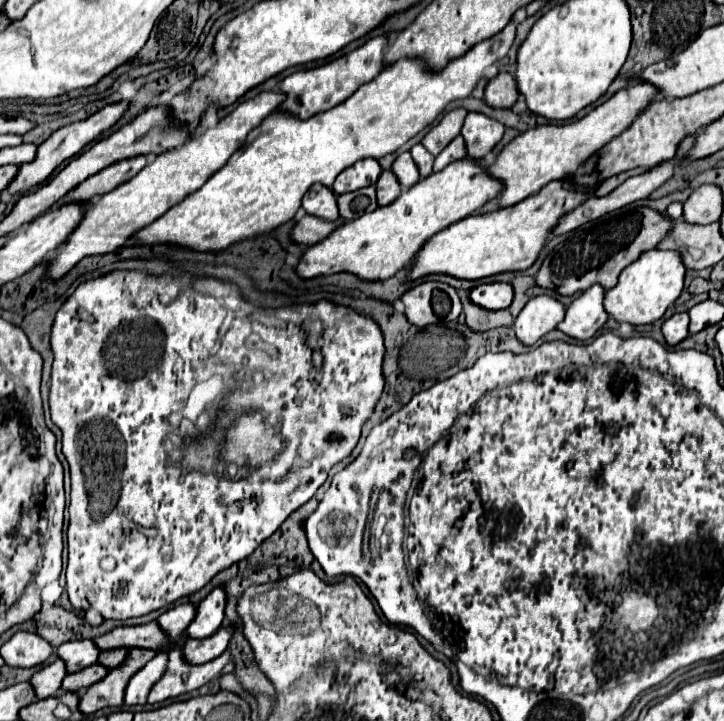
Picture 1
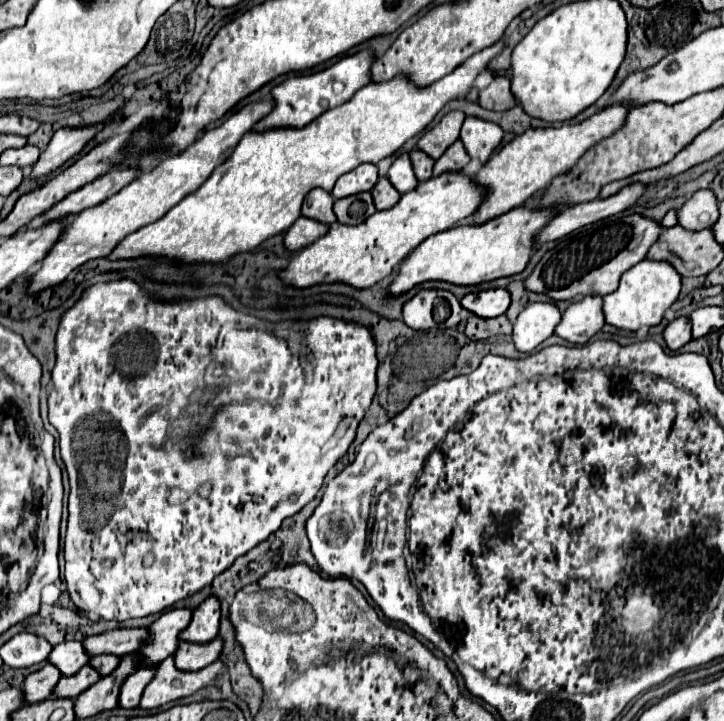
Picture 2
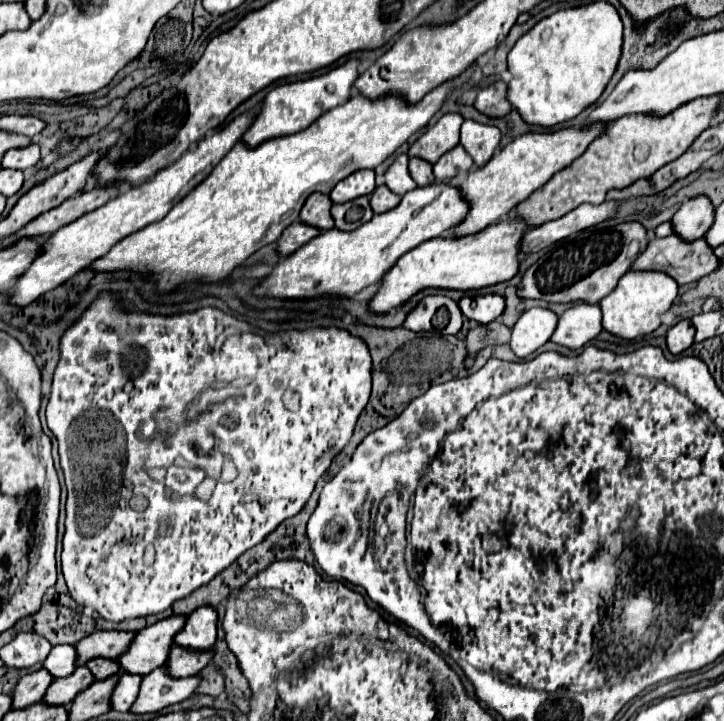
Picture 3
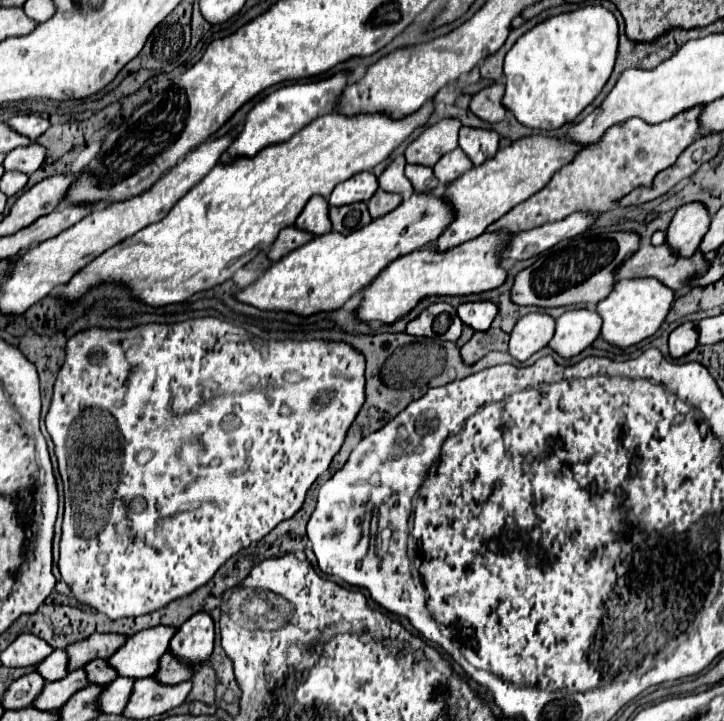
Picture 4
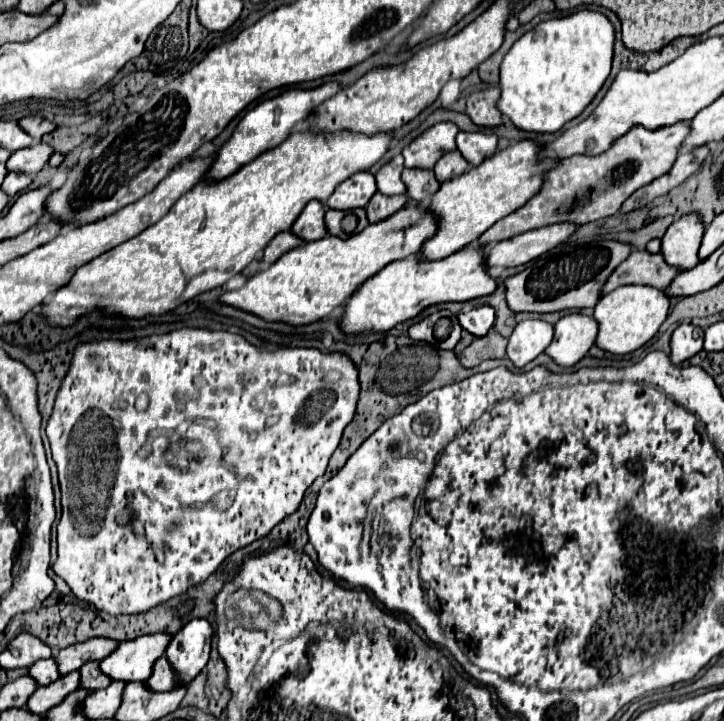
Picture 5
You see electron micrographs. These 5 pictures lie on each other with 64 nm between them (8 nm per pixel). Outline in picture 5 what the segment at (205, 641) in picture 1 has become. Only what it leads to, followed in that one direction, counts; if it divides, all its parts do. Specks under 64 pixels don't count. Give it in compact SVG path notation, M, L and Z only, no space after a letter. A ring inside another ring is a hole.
M160 656L160 660L156 660L154 672L152 672L152 676L146 682L148 682L148 688L154 688L156 692L172 690L172 688L178 686L176 672L172 670L172 664L168 662L166 656Z

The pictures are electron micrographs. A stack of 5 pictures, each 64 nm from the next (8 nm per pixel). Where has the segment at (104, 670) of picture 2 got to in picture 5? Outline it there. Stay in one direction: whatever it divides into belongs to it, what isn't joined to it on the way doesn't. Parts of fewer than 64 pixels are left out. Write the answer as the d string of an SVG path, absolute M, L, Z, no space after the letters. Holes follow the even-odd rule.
M92 660L88 664L84 664L84 668L80 668L80 674L82 674L82 688L88 688L88 690L100 690L100 688L106 688L110 686L112 678L106 676L102 670L100 670L100 662Z

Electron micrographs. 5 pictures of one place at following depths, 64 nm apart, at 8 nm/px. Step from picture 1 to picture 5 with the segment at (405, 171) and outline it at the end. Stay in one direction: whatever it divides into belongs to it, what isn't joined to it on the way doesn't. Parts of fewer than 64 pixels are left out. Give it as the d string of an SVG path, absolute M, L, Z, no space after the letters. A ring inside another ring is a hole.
M394 156L388 164L384 164L380 168L380 172L376 174L376 184L378 184L378 190L384 192L384 194L406 194L406 184L402 182L400 174L404 170L404 158L402 156Z

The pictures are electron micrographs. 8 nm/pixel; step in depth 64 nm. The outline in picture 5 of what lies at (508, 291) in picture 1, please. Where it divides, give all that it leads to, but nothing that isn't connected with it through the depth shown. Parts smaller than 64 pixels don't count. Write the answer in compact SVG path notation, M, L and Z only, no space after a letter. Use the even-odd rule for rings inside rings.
M478 306L470 312L458 314L458 320L464 330L468 330L474 336L484 336L492 324L494 324L494 308L492 306Z

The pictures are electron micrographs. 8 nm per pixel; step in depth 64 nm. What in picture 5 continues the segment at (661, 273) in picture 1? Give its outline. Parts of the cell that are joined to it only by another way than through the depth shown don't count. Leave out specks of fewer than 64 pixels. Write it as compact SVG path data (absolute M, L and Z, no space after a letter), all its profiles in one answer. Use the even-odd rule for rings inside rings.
M640 284L620 286L614 292L602 296L594 308L594 318L600 324L596 344L612 354L634 352L658 332L658 328L668 316L668 308L670 308L670 296L660 288Z

